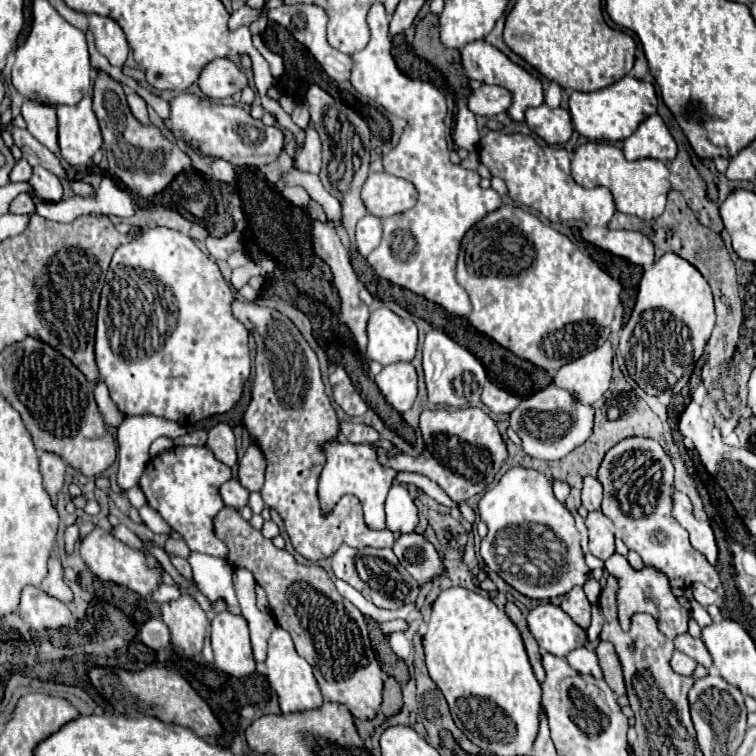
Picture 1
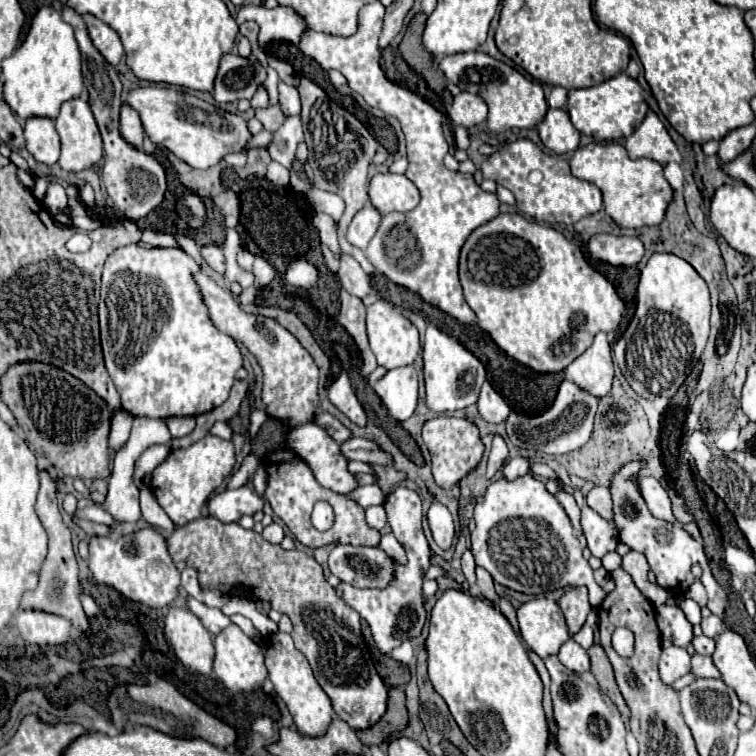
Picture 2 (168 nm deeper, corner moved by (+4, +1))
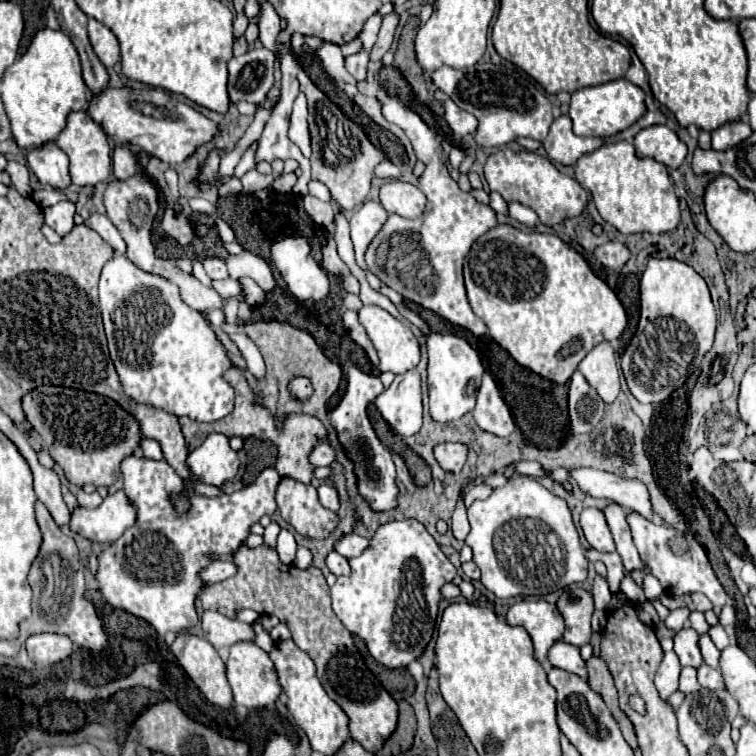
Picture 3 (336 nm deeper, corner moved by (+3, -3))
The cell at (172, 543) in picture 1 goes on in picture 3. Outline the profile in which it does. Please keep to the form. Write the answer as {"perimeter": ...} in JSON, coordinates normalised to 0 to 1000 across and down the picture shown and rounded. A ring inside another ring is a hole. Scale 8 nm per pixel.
{"perimeter":[[[319,722],[308,733],[308,743],[313,746],[313,759],[303,767],[284,770],[269,778],[263,786],[266,802],[271,807],[290,810],[306,820],[313,817],[313,810],[321,804],[332,804],[345,812],[364,812],[374,825],[382,828],[388,839],[388,849],[409,865],[409,870],[419,881],[419,897],[438,926],[443,926],[454,942],[462,947],[464,976],[475,981],[485,995],[501,995],[512,976],[525,963],[525,929],[509,915],[504,902],[488,889],[480,870],[475,868],[462,833],[446,820],[438,804],[438,786],[430,770],[430,762],[422,751],[396,754],[380,746],[372,746],[364,728],[353,722],[343,722],[329,728]]]}

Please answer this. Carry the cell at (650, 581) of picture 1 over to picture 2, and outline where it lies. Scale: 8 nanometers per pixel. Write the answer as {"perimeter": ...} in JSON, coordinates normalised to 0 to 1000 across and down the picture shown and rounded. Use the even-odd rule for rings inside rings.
{"perimeter":[[[892,799],[892,802],[873,802],[868,807],[868,825],[873,831],[876,844],[889,847],[892,854],[907,857],[913,852],[915,841],[915,825],[907,820],[905,810]]]}

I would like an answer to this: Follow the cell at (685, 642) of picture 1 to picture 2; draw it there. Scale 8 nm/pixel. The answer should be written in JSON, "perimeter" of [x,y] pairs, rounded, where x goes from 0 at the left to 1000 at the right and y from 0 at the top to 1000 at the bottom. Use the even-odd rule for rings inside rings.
{"perimeter":[[[929,865],[915,868],[915,889],[921,892],[921,897],[952,897],[952,889],[944,881],[942,870]]]}

